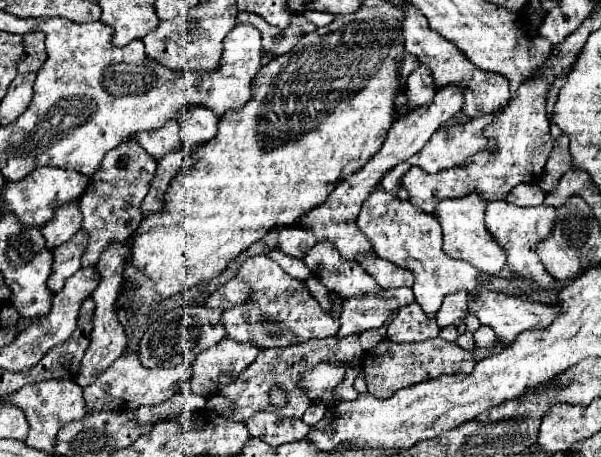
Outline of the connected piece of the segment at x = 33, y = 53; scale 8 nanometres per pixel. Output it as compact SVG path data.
M28 32L22 36L24 54L18 60L18 72L38 72L42 68L42 62L46 60L46 48L44 48L44 32Z

